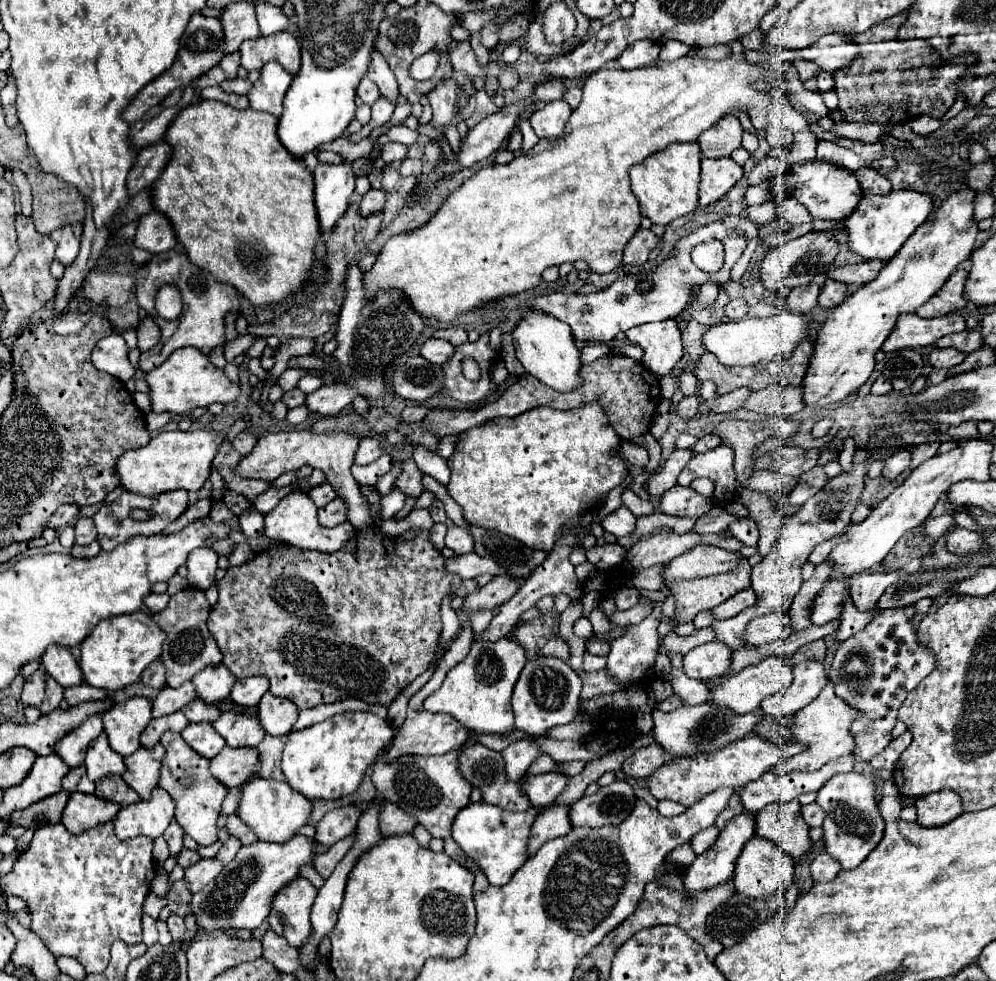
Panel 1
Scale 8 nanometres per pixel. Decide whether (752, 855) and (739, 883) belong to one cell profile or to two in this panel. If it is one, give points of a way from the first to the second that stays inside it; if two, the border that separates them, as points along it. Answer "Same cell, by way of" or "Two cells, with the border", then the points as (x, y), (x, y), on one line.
Same cell, by way of (741, 868)

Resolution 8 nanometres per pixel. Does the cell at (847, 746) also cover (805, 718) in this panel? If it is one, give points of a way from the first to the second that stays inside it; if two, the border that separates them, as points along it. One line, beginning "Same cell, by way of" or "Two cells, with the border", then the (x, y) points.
Same cell, by way of (846, 743)

